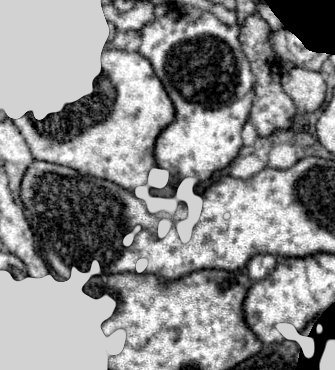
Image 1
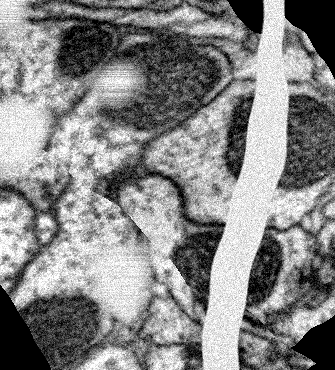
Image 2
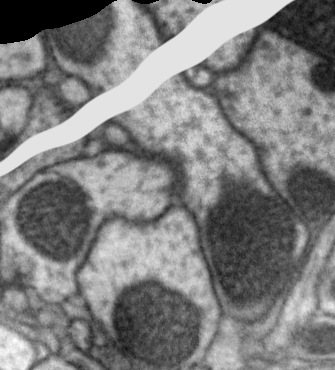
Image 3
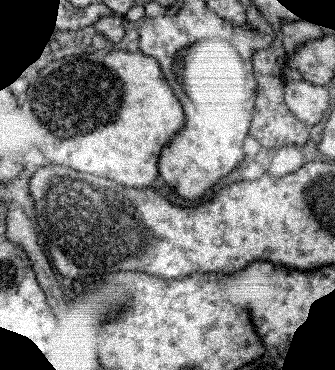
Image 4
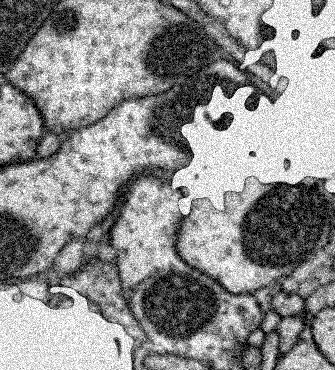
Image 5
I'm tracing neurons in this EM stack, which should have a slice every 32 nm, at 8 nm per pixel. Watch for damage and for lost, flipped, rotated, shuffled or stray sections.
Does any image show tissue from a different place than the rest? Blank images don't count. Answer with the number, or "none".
none

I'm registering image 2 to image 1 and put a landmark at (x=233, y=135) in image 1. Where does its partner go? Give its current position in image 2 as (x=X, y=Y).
(x=168, y=278)

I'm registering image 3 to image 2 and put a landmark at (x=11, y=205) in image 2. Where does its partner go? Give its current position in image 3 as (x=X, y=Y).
(x=231, y=56)

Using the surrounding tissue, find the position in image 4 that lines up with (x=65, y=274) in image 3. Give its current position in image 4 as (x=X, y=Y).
(x=159, y=50)

